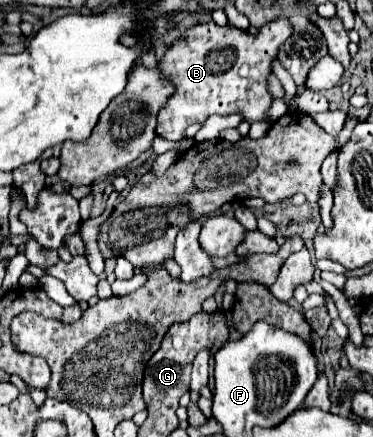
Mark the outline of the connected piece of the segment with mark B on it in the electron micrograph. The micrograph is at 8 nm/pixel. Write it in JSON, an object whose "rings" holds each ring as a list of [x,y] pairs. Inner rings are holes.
{"rings":[[[286,16],[266,22],[258,28],[258,34],[236,26],[218,26],[212,20],[192,26],[170,46],[158,64],[162,76],[172,82],[174,94],[158,112],[156,134],[166,140],[180,140],[190,124],[202,124],[212,114],[240,114],[250,124],[272,124],[274,120],[268,116],[268,110],[274,96],[268,90],[268,78],[272,74],[272,60],[290,34],[292,24]]]}

